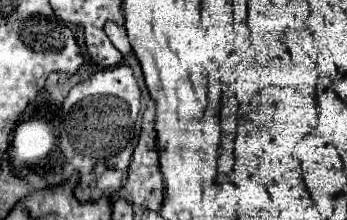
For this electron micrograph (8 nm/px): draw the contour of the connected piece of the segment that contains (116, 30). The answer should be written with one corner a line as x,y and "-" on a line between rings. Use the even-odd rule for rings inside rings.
108,22
108,24
104,26
104,32
106,32
106,36
110,38
110,42
112,42
124,56
132,52
124,26
118,26
118,24
114,24
114,22

